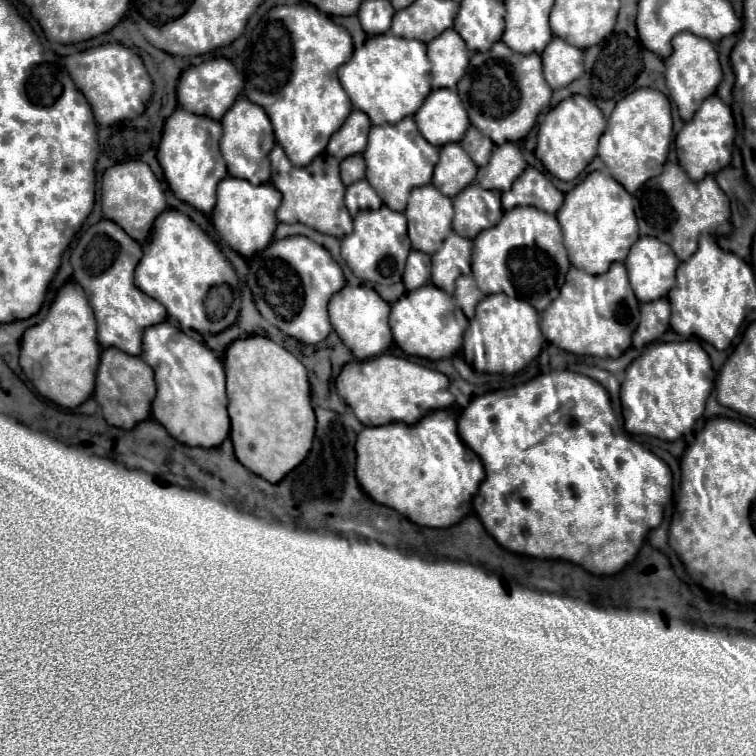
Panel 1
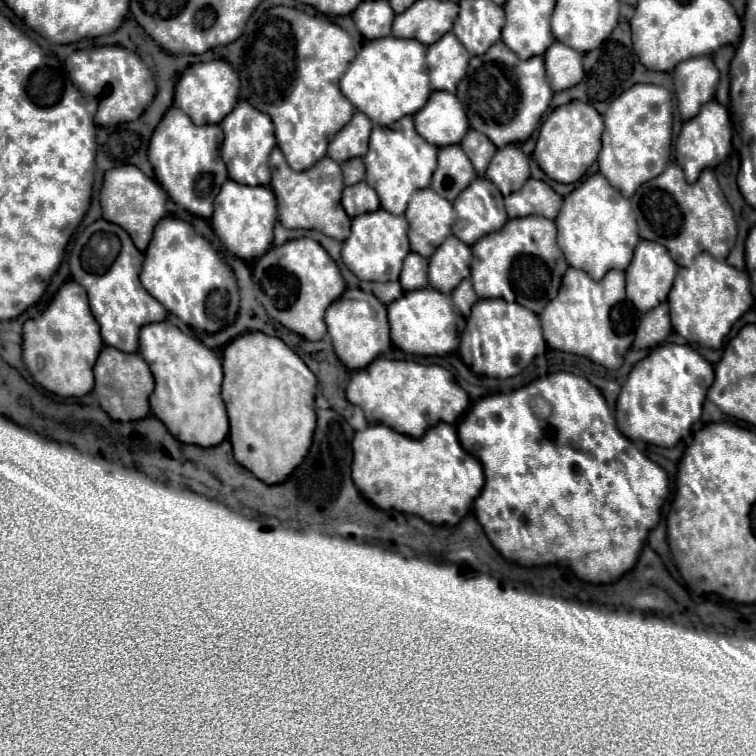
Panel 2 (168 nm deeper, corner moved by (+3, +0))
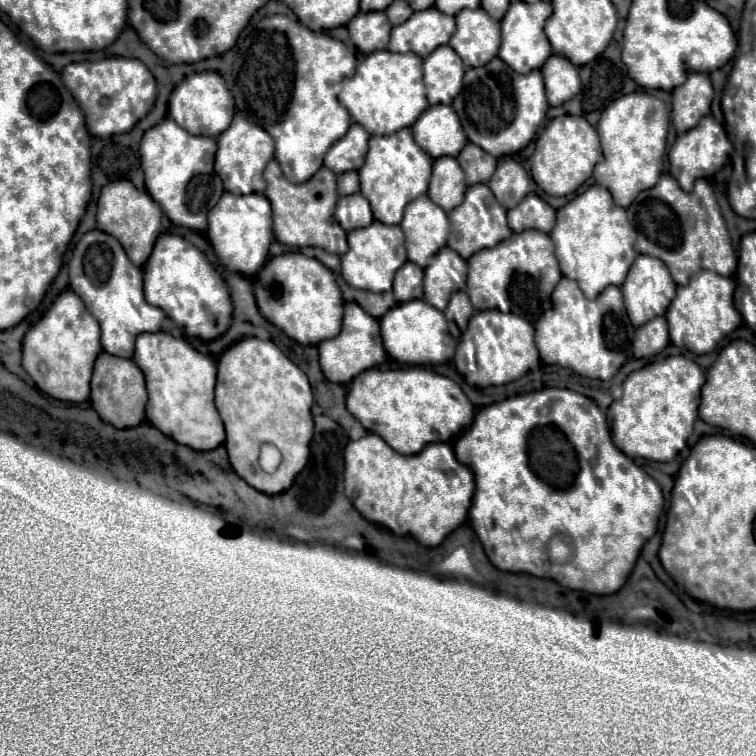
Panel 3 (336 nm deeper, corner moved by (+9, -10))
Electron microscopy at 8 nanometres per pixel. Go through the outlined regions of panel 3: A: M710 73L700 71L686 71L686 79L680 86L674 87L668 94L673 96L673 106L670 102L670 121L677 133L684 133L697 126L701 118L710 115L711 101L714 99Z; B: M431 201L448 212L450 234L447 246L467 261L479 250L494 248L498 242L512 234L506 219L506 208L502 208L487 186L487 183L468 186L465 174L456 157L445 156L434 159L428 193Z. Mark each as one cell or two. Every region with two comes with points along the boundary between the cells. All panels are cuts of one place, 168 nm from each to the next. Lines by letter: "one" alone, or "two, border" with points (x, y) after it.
A: one
B: two, border (468, 186), (464, 190), (461, 201), (448, 212)

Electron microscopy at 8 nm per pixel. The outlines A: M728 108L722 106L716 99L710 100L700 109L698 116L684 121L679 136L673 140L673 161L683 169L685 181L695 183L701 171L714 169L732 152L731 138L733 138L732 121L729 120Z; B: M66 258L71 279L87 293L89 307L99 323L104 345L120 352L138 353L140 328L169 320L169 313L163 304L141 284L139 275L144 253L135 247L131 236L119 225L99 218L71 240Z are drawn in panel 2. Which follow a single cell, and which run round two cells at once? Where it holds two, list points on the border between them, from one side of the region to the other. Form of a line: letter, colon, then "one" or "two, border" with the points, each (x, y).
A: one
B: one

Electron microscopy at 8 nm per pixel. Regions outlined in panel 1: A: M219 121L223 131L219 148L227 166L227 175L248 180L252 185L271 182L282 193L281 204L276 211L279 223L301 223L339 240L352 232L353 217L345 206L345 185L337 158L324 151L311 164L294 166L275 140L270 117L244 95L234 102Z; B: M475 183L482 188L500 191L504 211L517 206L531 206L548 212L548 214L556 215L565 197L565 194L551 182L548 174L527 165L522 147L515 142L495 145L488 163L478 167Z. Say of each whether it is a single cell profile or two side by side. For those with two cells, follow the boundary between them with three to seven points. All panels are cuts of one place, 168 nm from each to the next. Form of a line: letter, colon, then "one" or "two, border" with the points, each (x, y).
A: two, border (276, 142), (268, 155), (270, 181)
B: two, border (528, 166), (511, 184), (509, 189), (502, 193)

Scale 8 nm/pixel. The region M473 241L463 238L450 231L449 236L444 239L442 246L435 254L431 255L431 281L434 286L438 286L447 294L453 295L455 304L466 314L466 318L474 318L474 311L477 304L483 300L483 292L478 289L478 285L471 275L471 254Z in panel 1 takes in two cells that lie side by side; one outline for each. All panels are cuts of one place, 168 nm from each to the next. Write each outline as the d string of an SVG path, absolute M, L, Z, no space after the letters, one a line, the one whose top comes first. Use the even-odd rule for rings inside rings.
M450 231L442 246L431 255L431 281L447 294L453 295L457 278L471 275L473 241Z
M462 275L457 278L453 293L455 304L466 314L466 318L474 318L474 311L477 304L483 300L483 292L472 275Z

